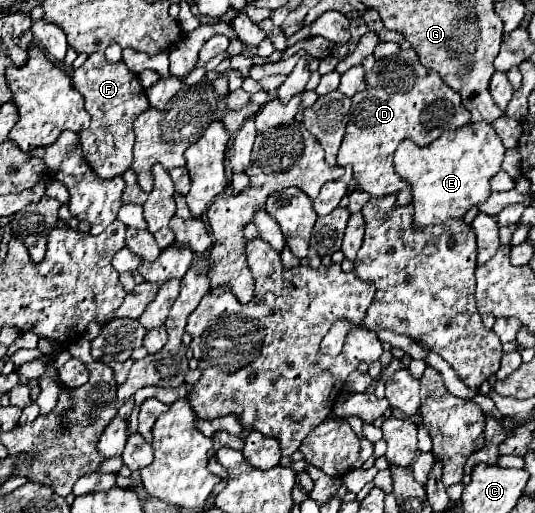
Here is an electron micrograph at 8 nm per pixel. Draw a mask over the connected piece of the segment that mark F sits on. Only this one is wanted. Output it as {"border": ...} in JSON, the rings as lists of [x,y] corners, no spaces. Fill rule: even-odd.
{"border":[[[94,53],[86,59],[86,63],[80,69],[72,71],[70,79],[74,89],[78,89],[78,93],[84,97],[86,111],[92,117],[90,127],[80,131],[84,159],[100,179],[112,179],[116,175],[122,175],[132,163],[132,123],[140,113],[148,109],[146,93],[138,81],[138,75],[128,71],[128,67],[122,61],[106,63],[104,53]]]}

